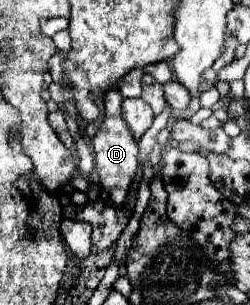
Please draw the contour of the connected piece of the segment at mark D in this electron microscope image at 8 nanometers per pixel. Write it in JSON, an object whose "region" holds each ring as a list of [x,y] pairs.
{"region":[[[110,90],[104,96],[104,122],[100,124],[96,136],[92,138],[94,162],[96,162],[96,172],[100,176],[100,186],[108,192],[114,204],[122,204],[126,200],[130,184],[138,170],[138,142],[134,140],[128,124],[122,118],[120,104],[122,104],[122,94],[118,90]]]}

